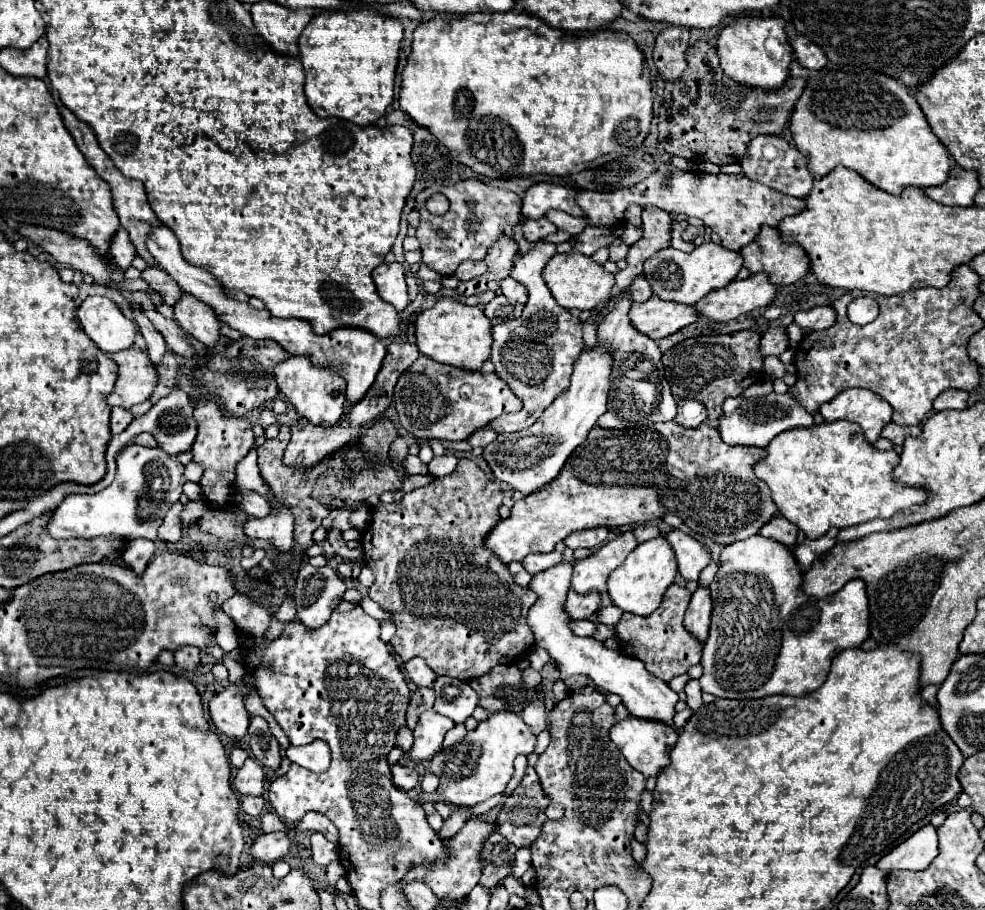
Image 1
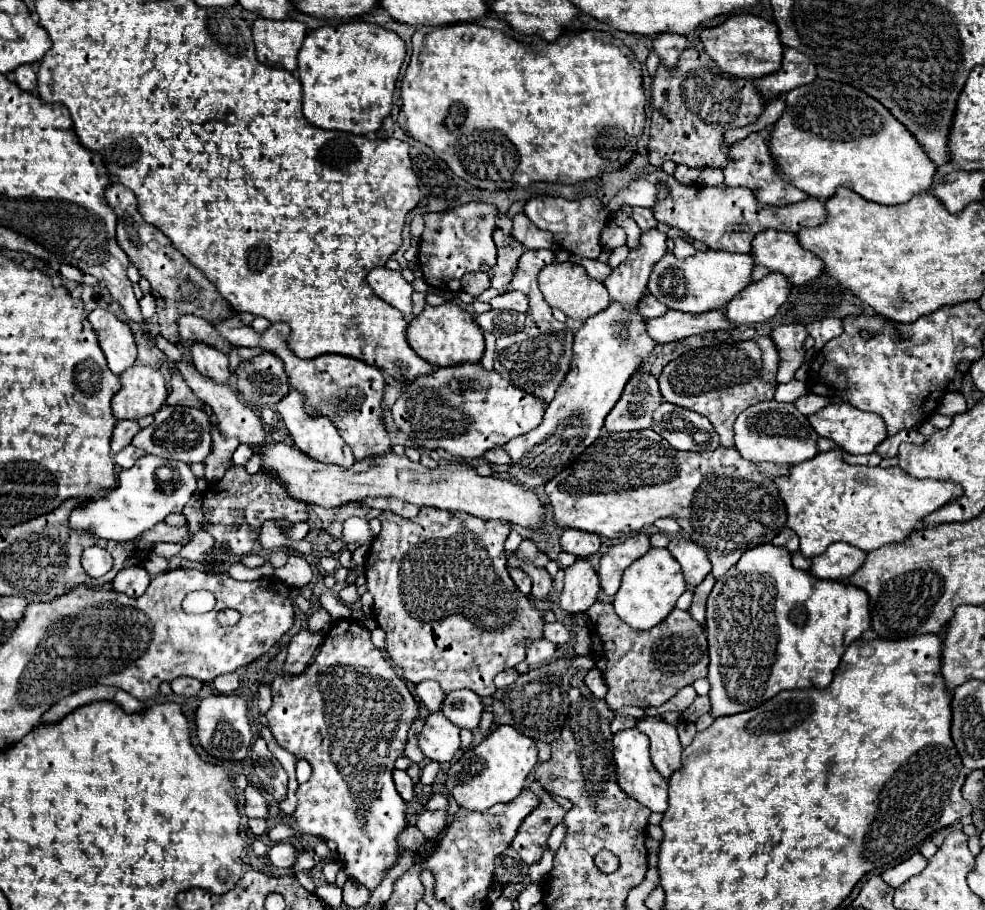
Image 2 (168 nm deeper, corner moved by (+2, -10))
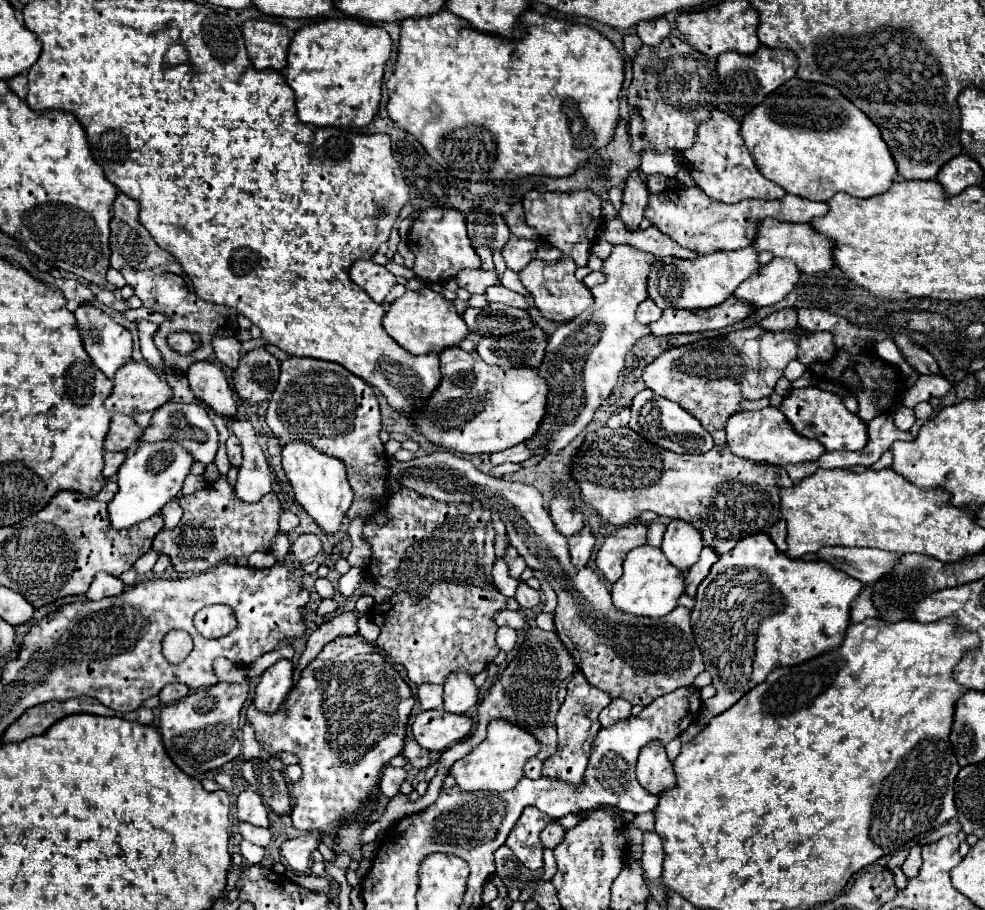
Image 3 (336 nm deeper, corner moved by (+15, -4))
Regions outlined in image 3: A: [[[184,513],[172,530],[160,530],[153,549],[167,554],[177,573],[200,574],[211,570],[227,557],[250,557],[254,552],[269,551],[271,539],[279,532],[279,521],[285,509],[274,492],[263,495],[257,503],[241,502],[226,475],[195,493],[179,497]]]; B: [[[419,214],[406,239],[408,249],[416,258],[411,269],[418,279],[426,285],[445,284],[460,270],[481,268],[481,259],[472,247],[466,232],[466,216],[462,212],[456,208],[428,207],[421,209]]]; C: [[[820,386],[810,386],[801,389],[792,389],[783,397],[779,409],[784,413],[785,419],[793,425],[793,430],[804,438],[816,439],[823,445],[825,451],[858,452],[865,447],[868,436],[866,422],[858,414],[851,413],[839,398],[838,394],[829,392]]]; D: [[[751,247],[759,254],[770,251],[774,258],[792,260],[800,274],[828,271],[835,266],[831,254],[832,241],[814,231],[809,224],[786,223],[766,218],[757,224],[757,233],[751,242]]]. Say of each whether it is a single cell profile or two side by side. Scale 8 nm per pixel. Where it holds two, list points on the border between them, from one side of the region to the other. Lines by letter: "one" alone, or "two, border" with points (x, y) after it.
A: one
B: one
C: one
D: one

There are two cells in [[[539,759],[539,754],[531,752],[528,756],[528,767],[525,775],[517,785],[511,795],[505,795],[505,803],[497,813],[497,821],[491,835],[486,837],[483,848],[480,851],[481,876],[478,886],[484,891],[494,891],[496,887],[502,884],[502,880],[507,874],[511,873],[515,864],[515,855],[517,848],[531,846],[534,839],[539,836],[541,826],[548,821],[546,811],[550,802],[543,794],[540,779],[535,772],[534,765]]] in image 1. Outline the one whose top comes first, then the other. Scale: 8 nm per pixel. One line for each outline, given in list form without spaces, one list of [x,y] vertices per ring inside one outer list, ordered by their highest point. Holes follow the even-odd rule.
[[[535,752],[529,754],[529,766],[525,770],[525,775],[523,775],[515,791],[511,795],[505,795],[505,803],[499,809],[497,821],[495,821],[493,826],[497,833],[503,835],[503,838],[507,839],[507,842],[512,843],[512,845],[515,845],[515,848],[531,846],[534,843],[534,839],[539,836],[541,826],[548,821],[545,809],[547,809],[550,802],[548,802],[547,797],[543,794],[540,779],[534,768],[538,759],[539,754]]]
[[[496,829],[486,837],[480,851],[481,876],[478,886],[484,891],[494,891],[502,880],[511,873],[515,864],[517,848],[507,842]]]

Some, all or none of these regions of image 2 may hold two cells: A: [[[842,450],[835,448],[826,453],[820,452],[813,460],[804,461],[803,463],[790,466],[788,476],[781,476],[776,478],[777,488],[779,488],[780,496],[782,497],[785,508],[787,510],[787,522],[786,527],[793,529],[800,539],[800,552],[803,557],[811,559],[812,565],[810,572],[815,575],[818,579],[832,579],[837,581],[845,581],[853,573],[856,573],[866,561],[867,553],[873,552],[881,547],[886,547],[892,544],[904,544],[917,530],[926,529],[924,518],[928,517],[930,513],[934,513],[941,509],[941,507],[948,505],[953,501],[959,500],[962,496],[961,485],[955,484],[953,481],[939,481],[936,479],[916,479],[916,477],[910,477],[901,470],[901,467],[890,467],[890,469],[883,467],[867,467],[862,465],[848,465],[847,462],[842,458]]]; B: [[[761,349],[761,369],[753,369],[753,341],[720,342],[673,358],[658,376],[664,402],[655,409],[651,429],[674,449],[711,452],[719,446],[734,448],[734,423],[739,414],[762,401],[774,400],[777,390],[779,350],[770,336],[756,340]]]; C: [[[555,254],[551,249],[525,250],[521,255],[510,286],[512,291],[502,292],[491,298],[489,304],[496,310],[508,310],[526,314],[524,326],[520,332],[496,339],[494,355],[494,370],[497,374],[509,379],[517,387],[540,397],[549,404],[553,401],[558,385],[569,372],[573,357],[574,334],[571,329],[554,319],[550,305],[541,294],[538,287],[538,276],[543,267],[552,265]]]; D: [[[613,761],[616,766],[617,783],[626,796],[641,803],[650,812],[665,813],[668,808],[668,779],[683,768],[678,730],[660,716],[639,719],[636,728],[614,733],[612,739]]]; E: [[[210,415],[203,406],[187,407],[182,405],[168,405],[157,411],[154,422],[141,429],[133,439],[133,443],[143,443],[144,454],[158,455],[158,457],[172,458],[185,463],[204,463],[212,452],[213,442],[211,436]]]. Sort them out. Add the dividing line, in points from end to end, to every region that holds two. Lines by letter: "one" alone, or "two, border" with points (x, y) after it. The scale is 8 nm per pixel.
A: two, border (867, 552), (848, 543), (835, 541), (823, 552), (811, 559)
B: two, border (664, 402), (672, 402), (702, 414), (712, 424), (714, 431), (718, 435), (720, 445)
C: two, border (513, 290), (516, 289), (527, 297), (528, 309), (526, 314)
D: two, border (635, 728), (640, 729), (648, 737), (650, 762), (667, 780)
E: one

